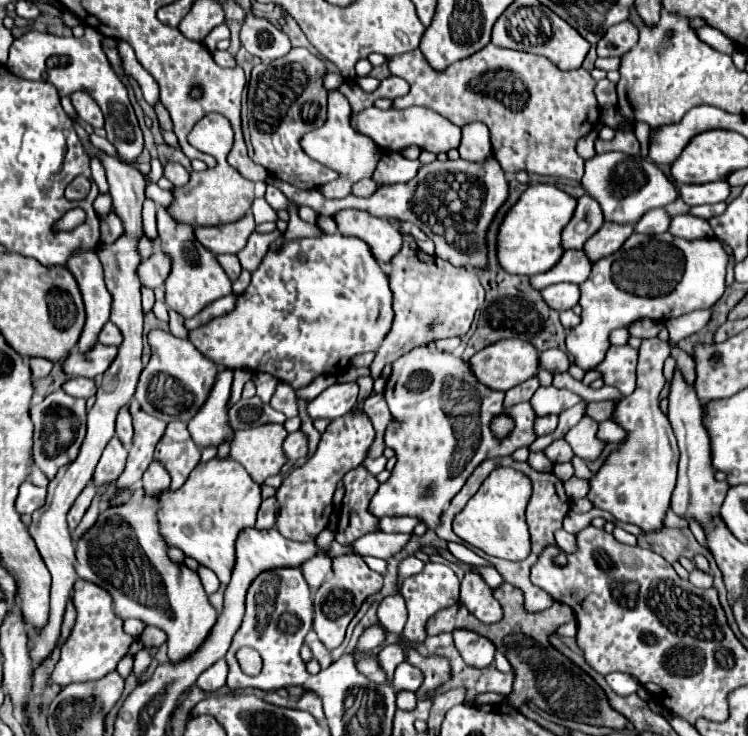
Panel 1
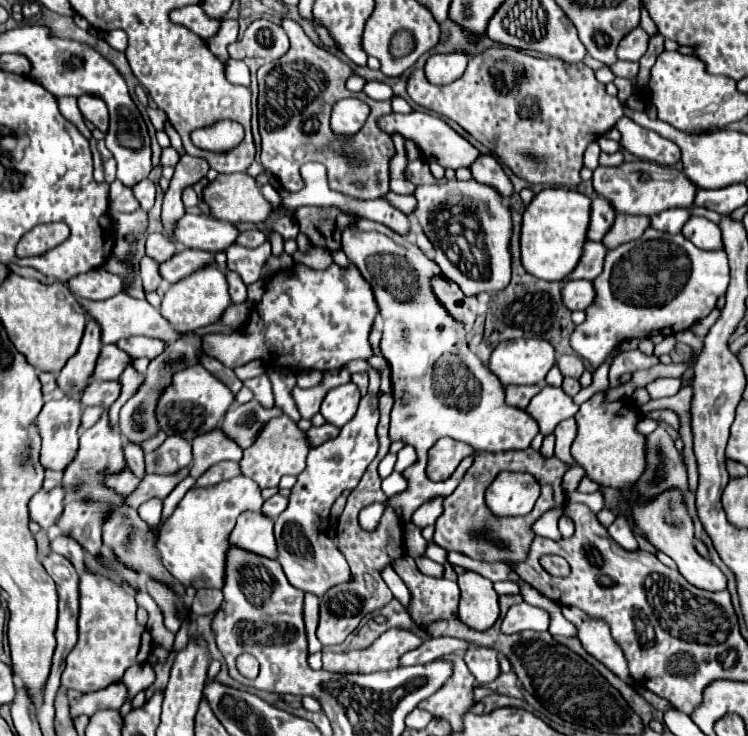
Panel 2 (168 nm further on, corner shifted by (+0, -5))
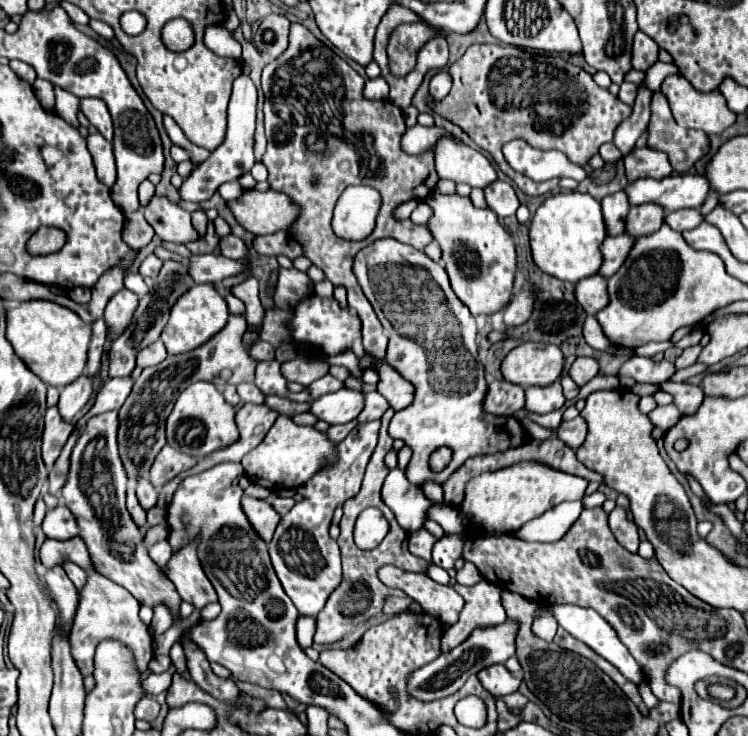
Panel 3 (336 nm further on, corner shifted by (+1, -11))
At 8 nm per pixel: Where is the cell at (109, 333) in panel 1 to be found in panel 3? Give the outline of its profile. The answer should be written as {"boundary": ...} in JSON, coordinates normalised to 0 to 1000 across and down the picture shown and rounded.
{"boundary":[[[207,463],[202,471],[194,471],[191,477],[186,477],[183,496],[191,501],[191,499],[199,499],[199,496],[215,493],[221,485],[223,485],[223,474],[218,471],[218,463]]]}

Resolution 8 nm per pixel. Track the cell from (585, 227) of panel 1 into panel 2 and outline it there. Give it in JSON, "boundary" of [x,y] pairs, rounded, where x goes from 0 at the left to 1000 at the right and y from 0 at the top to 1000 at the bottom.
{"boundary":[[[799,268],[791,273],[791,300],[786,308],[786,325],[789,327],[805,327],[805,322],[813,317],[824,295],[824,287],[818,276],[807,268]]]}

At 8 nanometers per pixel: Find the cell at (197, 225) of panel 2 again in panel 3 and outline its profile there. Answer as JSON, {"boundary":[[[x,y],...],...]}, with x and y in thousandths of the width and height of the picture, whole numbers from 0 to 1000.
{"boundary":[[[205,268],[191,289],[215,327],[247,333],[266,325],[266,317],[255,306],[255,292],[221,268]]]}

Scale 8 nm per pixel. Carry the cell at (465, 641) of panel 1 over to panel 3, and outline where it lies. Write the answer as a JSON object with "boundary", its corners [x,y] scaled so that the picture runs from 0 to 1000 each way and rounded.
{"boundary":[[[656,904],[648,906],[646,912],[638,914],[643,931],[656,939],[656,944],[670,947],[670,944],[680,944],[689,942],[694,936],[694,923],[689,923],[672,904]]]}

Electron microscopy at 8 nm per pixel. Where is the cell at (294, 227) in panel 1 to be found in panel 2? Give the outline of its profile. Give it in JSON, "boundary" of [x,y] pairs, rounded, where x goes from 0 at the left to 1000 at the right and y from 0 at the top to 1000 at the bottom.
{"boundary":[[[414,338],[414,344],[404,344],[404,341],[396,341],[393,344],[393,357],[404,357],[414,365],[422,365],[422,368],[433,368],[444,360],[444,346],[436,341],[436,338]]]}

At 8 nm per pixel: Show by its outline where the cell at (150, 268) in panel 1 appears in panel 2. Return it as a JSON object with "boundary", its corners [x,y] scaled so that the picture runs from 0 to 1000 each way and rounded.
{"boundary":[[[243,338],[230,352],[214,360],[214,371],[225,385],[235,385],[275,360],[286,360],[283,344],[267,338]]]}

